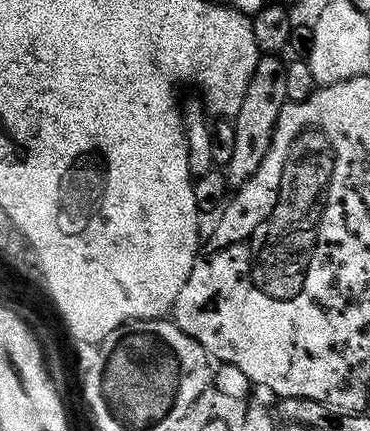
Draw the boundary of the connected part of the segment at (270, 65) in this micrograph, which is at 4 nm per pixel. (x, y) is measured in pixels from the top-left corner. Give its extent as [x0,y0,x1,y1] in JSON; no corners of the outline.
[228,55,289,183]

